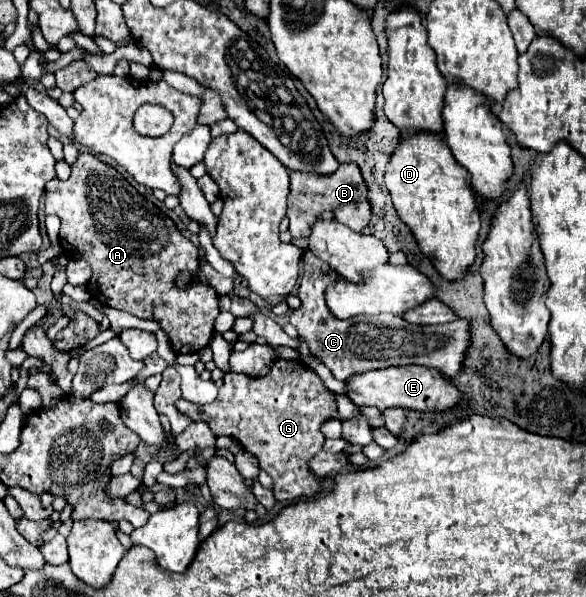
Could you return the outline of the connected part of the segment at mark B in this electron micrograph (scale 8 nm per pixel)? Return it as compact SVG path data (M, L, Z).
M355 162L339 164L337 172L321 176L307 172L291 172L291 194L289 194L289 210L287 216L291 220L289 232L293 238L309 238L311 226L321 218L323 212L333 212L337 222L343 222L355 232L361 232L371 222L371 202L367 198L369 190L363 182L359 166Z

